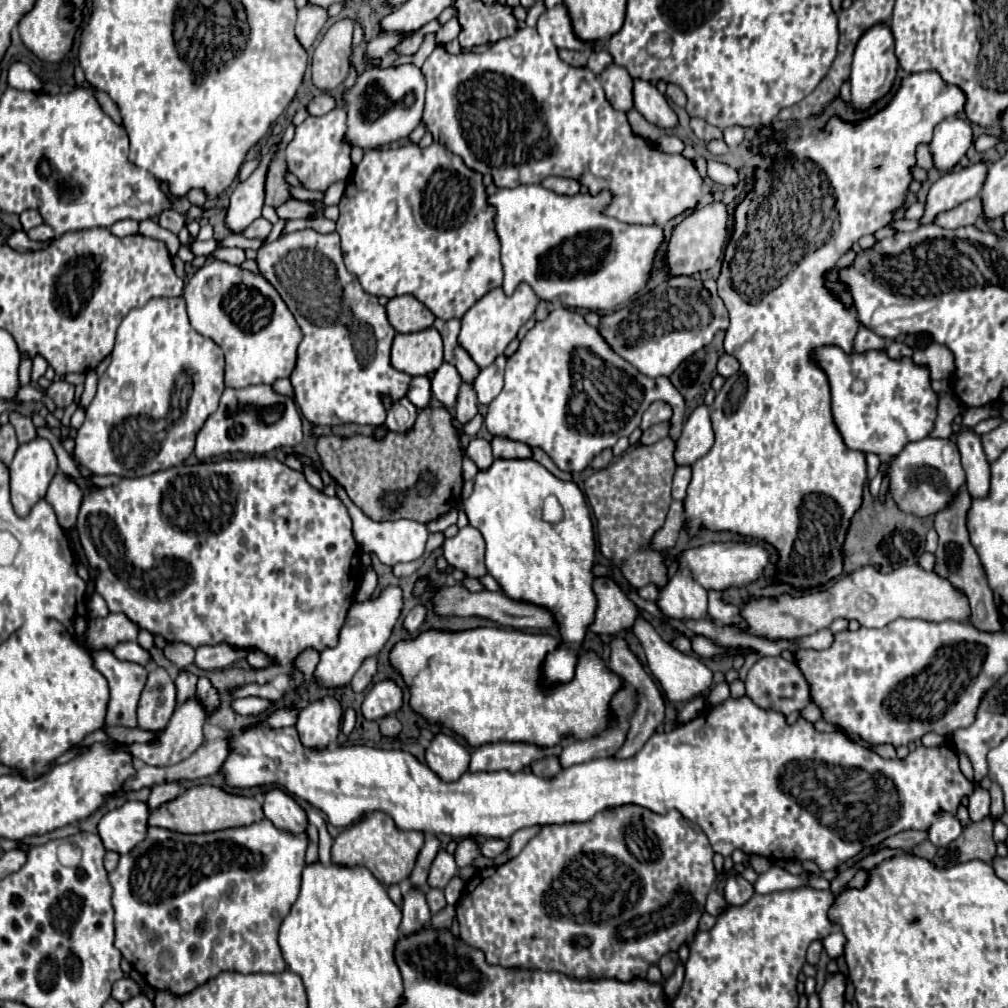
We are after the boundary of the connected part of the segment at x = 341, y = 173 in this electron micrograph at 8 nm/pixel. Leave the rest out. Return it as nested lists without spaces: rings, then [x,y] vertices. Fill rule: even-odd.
[[[335,108],[321,118],[309,116],[301,126],[297,126],[295,138],[285,148],[285,156],[289,172],[293,172],[301,180],[303,188],[325,190],[329,184],[345,180],[349,176],[353,164],[349,156],[351,144],[345,138],[345,130],[347,130],[345,108]]]

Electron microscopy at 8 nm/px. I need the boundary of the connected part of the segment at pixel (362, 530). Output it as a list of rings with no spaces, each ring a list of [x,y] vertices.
[[[337,486],[337,496],[345,502],[351,518],[353,518],[353,536],[357,540],[357,544],[361,546],[361,550],[377,554],[377,558],[387,564],[387,566],[395,566],[399,562],[413,562],[419,560],[425,554],[425,546],[427,546],[427,538],[429,532],[425,528],[425,524],[421,522],[413,522],[413,520],[395,520],[395,522],[373,522],[371,518],[367,518],[345,494],[343,488]]]

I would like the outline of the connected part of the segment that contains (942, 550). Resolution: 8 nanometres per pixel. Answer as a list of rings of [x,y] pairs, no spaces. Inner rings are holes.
[[[967,484],[961,486],[961,490],[957,490],[957,494],[953,496],[953,502],[945,508],[939,510],[935,514],[935,530],[939,534],[939,546],[935,550],[935,574],[941,574],[941,578],[949,580],[953,584],[953,588],[961,590],[971,606],[971,618],[969,622],[981,630],[981,632],[999,632],[1003,630],[1001,620],[999,620],[999,612],[995,608],[995,600],[993,600],[993,592],[987,584],[987,576],[985,570],[979,562],[979,556],[975,552],[975,548],[969,542],[969,534],[967,534],[967,526],[965,526],[965,514],[969,510],[971,504],[971,496],[967,492]]]

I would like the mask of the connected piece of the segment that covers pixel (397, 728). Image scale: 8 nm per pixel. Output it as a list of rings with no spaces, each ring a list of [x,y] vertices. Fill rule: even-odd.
[[[393,714],[381,718],[379,720],[379,726],[381,726],[381,734],[383,736],[389,736],[389,738],[393,738],[393,736],[397,736],[401,732],[401,722]]]

